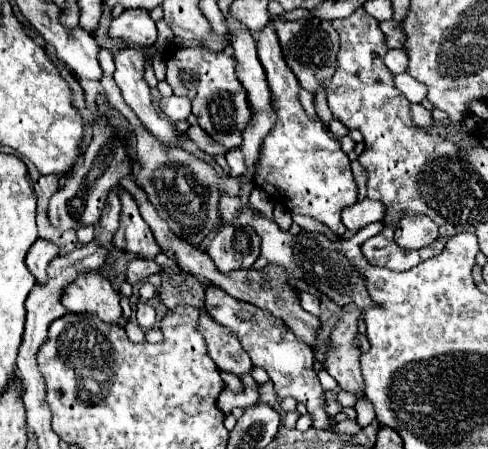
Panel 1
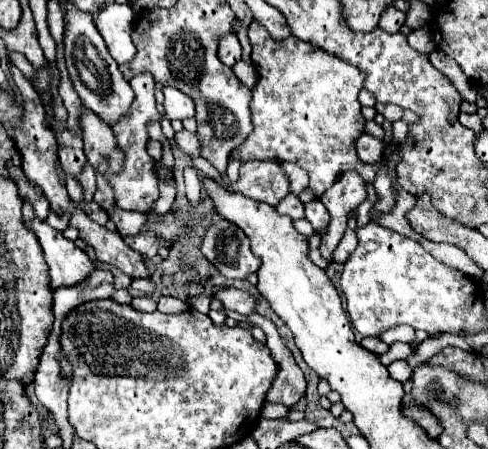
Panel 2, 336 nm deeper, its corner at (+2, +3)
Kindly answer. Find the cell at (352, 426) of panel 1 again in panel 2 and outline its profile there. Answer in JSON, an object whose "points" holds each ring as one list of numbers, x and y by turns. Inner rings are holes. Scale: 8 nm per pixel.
{"points":[[405,359,391,363,391,365,387,367,387,371,391,373,393,379,397,379,397,381,401,381,401,383,405,383,405,381,411,377,411,373,413,373,413,369,409,367,409,363,407,363]]}

